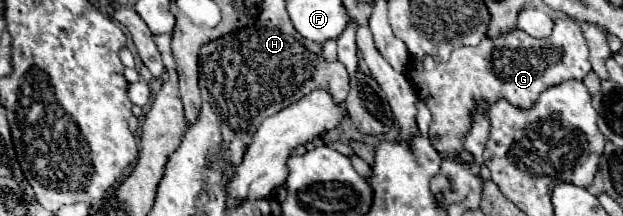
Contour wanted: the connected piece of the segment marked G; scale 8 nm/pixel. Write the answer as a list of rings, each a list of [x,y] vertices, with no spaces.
[[[565,16],[565,18],[555,20],[553,34],[549,38],[543,38],[543,40],[533,38],[533,36],[529,36],[529,34],[525,34],[521,30],[513,30],[511,34],[499,36],[495,40],[483,38],[479,46],[457,48],[457,50],[451,52],[449,62],[437,64],[431,56],[425,56],[423,62],[411,60],[409,66],[407,66],[407,78],[417,86],[417,96],[427,102],[427,106],[429,106],[429,110],[433,114],[431,132],[429,132],[431,146],[437,152],[447,152],[447,154],[451,152],[451,154],[459,154],[465,160],[473,160],[469,154],[463,152],[461,138],[467,134],[467,130],[471,126],[469,112],[471,112],[471,108],[475,104],[479,104],[481,100],[485,100],[487,106],[483,110],[487,112],[489,106],[503,96],[503,98],[507,98],[515,106],[529,108],[547,86],[559,84],[559,82],[565,82],[565,80],[571,80],[571,78],[583,80],[587,76],[587,72],[591,70],[591,64],[589,64],[587,56],[589,56],[589,48],[587,48],[587,40],[583,36],[583,30],[581,30],[581,22],[575,20],[575,18]]]

